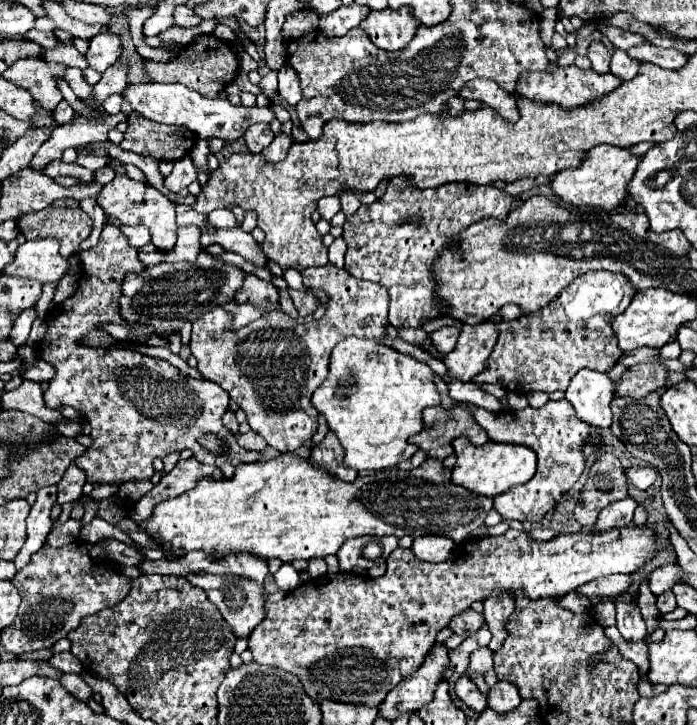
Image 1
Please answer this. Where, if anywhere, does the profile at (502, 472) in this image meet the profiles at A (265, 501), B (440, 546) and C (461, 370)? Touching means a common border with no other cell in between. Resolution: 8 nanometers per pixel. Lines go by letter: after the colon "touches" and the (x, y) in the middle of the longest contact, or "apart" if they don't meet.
A: touches (468, 489)
B: apart
C: apart

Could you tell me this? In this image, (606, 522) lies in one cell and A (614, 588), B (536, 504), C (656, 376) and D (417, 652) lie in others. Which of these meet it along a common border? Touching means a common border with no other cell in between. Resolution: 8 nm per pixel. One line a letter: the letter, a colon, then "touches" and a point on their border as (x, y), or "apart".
A: apart
B: apart
C: apart
D: touches (611, 528)

